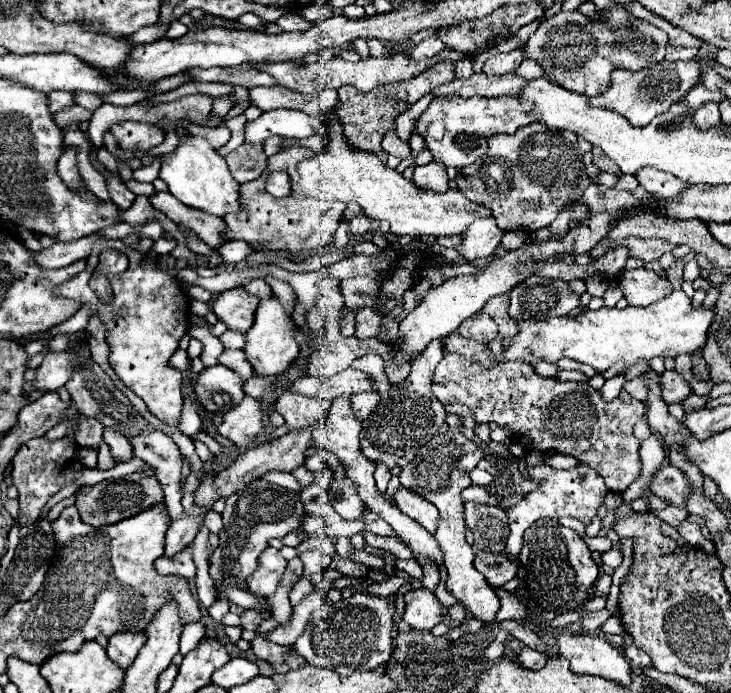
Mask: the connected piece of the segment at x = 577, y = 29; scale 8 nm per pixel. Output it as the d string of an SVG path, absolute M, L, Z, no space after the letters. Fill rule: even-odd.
M622 6L598 10L596 18L584 18L582 12L558 12L544 18L536 32L528 38L522 52L526 58L542 66L544 78L562 88L586 96L598 96L608 90L614 70L638 72L664 60L666 34L652 22L636 18Z

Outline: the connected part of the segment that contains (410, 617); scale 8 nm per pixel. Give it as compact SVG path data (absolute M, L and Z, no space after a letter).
M426 588L410 590L408 594L404 594L404 602L406 606L402 618L408 626L418 630L432 630L436 624L440 624L442 614L446 612L446 608L436 600L436 596Z

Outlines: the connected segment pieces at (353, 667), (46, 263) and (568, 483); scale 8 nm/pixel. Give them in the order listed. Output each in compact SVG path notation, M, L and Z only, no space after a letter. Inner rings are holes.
M354 592L344 602L330 606L330 618L326 620L326 608L312 612L304 634L296 640L294 650L310 664L330 668L340 676L350 676L354 672L374 670L384 666L394 650L392 630L396 604L388 598L372 596L368 592Z
M94 236L80 238L76 242L56 242L50 248L44 248L42 252L36 254L38 264L44 268L62 268L62 264L74 264L76 260L86 260L90 256L92 246L96 244Z
M536 464L536 466L526 466L526 472L532 482L536 482L536 488L526 494L516 506L506 510L508 522L510 522L510 536L506 540L506 554L516 558L522 548L522 536L524 532L540 518L562 518L562 516L572 516L578 518L584 526L592 522L596 516L598 508L604 504L604 496L608 494L608 488L602 480L602 476L590 468L588 464L578 464L576 468L570 470L556 470L548 464Z

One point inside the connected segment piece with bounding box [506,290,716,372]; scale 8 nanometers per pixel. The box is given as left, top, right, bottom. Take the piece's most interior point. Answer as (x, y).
(672, 326)

